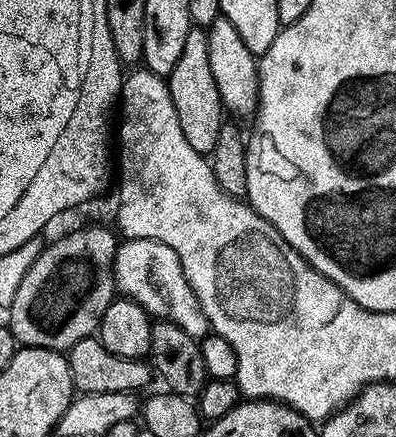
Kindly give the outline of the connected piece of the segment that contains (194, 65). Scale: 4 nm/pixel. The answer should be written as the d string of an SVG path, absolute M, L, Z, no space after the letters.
M191 26L180 58L168 76L168 86L172 105L176 109L176 121L180 121L180 133L184 133L184 141L188 141L196 153L209 156L216 145L216 137L220 137L224 108L220 101L220 89L216 89L216 80L212 78L212 68L208 62L208 37L203 28Z

